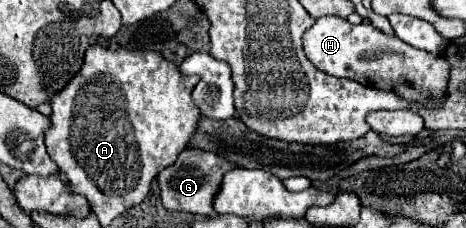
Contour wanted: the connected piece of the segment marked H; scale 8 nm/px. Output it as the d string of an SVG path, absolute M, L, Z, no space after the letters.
M322 16L314 22L314 26L310 26L304 36L302 36L302 46L304 52L308 56L308 60L322 72L336 76L336 78L350 78L356 80L364 86L372 86L372 88L390 88L394 92L398 92L400 96L418 102L418 100L426 100L426 104L436 104L438 100L444 98L446 94L446 82L448 82L448 72L450 66L442 56L418 50L406 42L402 42L396 36L388 36L380 30L376 30L372 24L358 24L352 26L348 20L338 18L338 16Z

